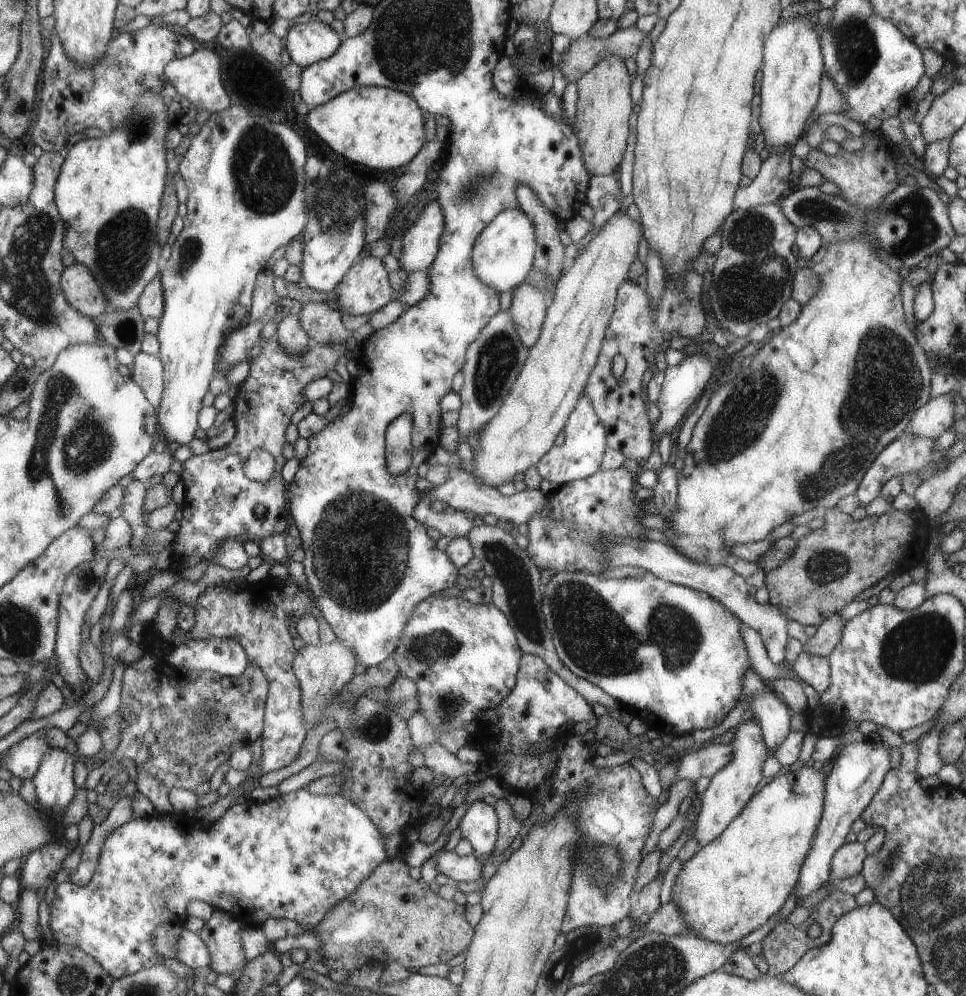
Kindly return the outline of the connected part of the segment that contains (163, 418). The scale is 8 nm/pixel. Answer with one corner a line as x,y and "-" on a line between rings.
230,105
226,110
211,113
206,123
200,128
190,141
188,152
182,157
178,166
182,178
185,180
189,190
187,198
187,213
183,216
183,230
176,238
172,246
170,258
163,264
160,274
162,275
162,288
164,288
164,312
159,318
158,340
160,343
158,358
164,366
164,396
159,404
159,418
162,437
169,442
178,442
180,445
188,445
188,442
194,438
196,428
198,428
198,412
202,410
202,398
209,391
209,384
216,376
216,356
220,347
223,346
223,340
235,329
248,325
250,318
250,302
252,302
252,292
254,292
254,280
266,260
272,256
272,252
280,246
288,245
292,240
304,236
304,227
308,228
308,220
312,220
312,208
308,208
308,190
306,190
306,202
304,202
304,188
306,188
306,146
304,140
286,124
277,124
270,122
268,118
254,116
248,112
247,108
240,105

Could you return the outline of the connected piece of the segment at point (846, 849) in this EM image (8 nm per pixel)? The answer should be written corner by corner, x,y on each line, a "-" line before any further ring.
859,841
844,843
842,847
832,856
831,871
832,879
850,878
860,873
864,866
864,860
867,860
864,843

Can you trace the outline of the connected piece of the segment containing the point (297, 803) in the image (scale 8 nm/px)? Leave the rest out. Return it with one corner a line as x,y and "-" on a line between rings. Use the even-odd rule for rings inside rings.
303,787
300,790
290,792
288,794
279,793
276,797
267,801
258,803
252,798
247,798
241,804
233,804
224,812
222,817
214,821
214,824
202,826
195,817
187,813
172,813
166,816
158,816
158,813
150,816
150,818
140,818
137,820
130,819
128,824
124,824
117,828
106,839
103,854
97,873
87,886
79,886
78,884
64,878
59,885
52,891
51,909
51,929
54,938
60,943
64,943
76,948
84,949
100,961
108,972
112,972
112,976
116,980
120,980
128,975
136,974
139,970
152,968
158,965
160,954
154,948
154,930
162,924
175,924
176,922
185,922
186,908
192,900
204,900
208,902
215,910
224,910
230,913
235,919
241,921
244,926
264,924
268,918
283,918
293,920
296,924
304,924
304,926
317,926
318,923
331,912
340,900
346,899
360,887
360,884
367,880
368,876
380,864
387,860
386,846
384,846
384,833
380,832
380,828
370,820
367,812
361,809
359,805
352,804
348,797
340,795
317,795
312,794

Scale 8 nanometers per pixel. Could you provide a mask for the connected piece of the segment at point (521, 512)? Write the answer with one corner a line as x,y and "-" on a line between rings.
450,466
451,469
448,480
444,484
439,484
432,488
426,496
430,501
440,500
450,504
454,510
466,510
466,512
475,513
482,518
486,515
494,515
496,518
510,521
517,526
526,526
528,520
548,502
549,495
543,494
540,489
527,488
521,492
515,492
511,496
502,495
497,488
490,488
482,484
474,474
467,472
463,468

